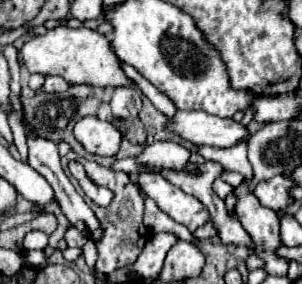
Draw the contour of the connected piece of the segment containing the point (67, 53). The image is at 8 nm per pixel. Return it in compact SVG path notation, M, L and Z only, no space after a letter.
M55 27L45 35L35 35L23 45L21 55L29 73L59 75L71 85L91 85L105 89L135 85L133 79L125 75L115 51L111 49L109 39L87 27L79 27L79 29Z

